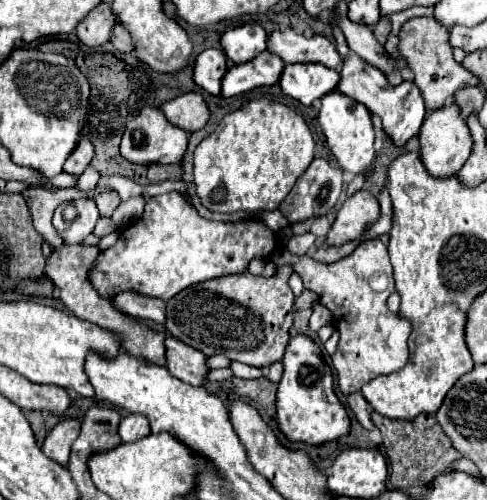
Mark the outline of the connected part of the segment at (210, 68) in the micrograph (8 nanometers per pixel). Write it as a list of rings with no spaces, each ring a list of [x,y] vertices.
[[[205,49],[201,55],[195,59],[193,67],[193,81],[205,89],[211,95],[221,93],[221,77],[227,73],[229,65],[219,49]]]

